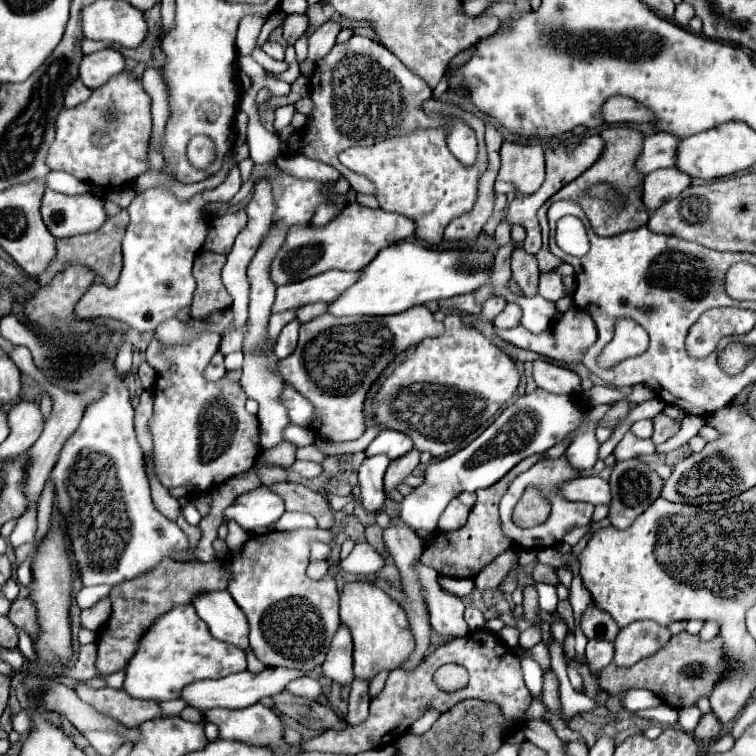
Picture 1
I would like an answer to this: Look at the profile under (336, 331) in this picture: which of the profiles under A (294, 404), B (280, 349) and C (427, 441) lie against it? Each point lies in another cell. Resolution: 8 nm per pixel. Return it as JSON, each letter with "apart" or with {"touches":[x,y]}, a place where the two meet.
{"A":{"touches":[305,399]},"B":{"touches":[295,346]},"C":{"touches":[433,336]}}

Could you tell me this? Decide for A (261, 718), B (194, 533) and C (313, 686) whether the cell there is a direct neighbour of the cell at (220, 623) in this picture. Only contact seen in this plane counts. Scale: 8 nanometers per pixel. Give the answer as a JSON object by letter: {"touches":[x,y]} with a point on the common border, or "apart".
{"A":"apart","B":"apart","C":"apart"}

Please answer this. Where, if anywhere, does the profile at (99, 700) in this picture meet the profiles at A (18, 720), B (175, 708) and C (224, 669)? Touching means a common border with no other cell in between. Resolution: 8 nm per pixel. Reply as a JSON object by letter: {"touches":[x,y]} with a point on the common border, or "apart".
{"A":"apart","B":{"touches":[160,708]},"C":{"touches":[137,697]}}

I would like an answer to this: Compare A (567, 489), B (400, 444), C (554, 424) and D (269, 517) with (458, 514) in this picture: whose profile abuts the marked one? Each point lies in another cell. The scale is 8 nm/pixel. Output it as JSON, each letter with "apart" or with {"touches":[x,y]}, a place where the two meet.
{"A":"apart","B":"apart","C":{"touches":[442,512]},"D":"apart"}

